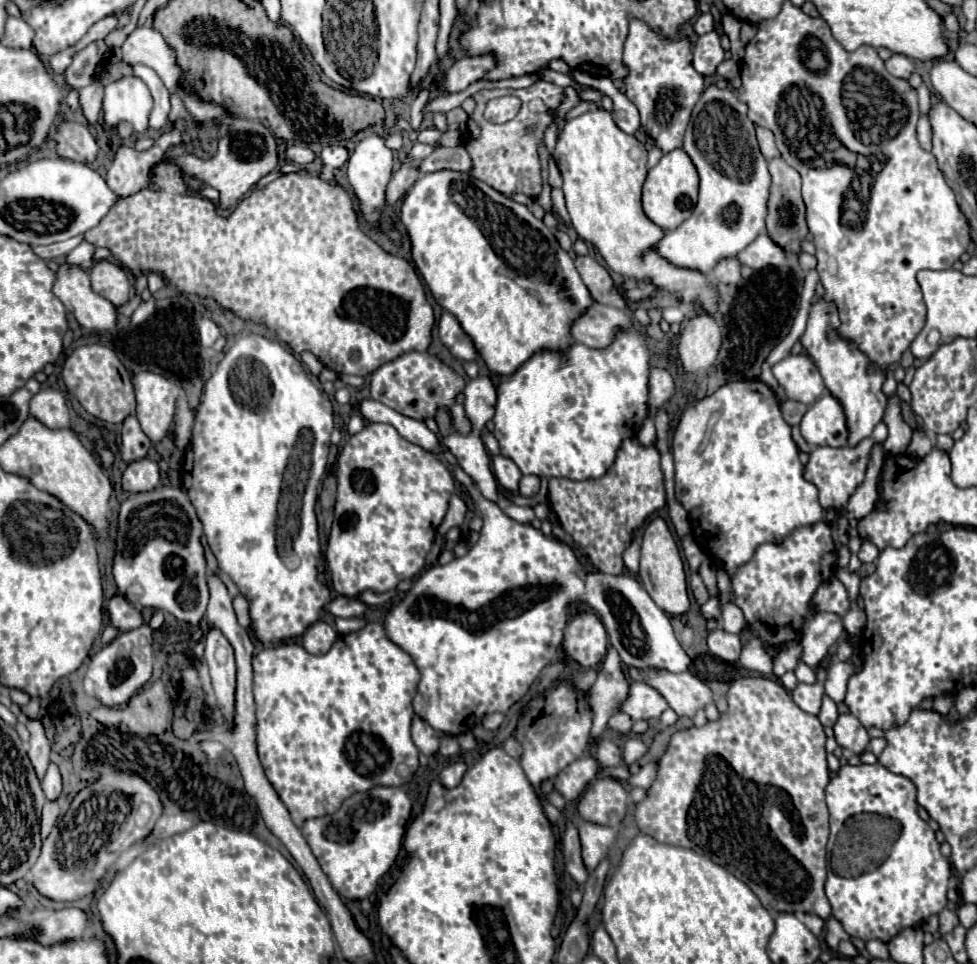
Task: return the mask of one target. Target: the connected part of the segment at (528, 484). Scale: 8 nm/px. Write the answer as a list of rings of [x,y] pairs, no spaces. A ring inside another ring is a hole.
[[[523,476],[519,480],[519,494],[535,496],[537,490],[539,490],[539,478],[537,476]]]

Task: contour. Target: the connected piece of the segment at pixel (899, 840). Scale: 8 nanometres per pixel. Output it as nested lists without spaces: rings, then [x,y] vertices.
[[[879,762],[875,764],[859,764],[859,766],[841,766],[839,772],[831,778],[831,782],[827,784],[827,806],[829,806],[829,824],[831,824],[831,836],[829,836],[829,864],[827,864],[827,882],[825,882],[825,892],[827,898],[831,902],[833,908],[833,916],[843,924],[845,932],[853,938],[861,938],[861,940],[881,940],[881,942],[889,942],[893,936],[897,936],[901,930],[917,926],[921,922],[925,922],[929,916],[939,914],[945,904],[947,904],[947,884],[951,878],[951,864],[949,860],[941,854],[939,850],[939,842],[935,840],[935,832],[931,830],[931,826],[917,814],[917,800],[915,800],[915,784],[901,776],[901,774],[893,774],[891,770],[887,770],[885,766],[881,766]]]

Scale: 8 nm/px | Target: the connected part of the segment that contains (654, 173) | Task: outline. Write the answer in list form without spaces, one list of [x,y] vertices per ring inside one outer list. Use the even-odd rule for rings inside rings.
[[[681,148],[671,150],[659,160],[657,166],[649,170],[649,176],[643,186],[643,210],[649,220],[653,220],[665,232],[671,232],[691,216],[693,206],[697,204],[697,190],[699,176],[691,158]]]

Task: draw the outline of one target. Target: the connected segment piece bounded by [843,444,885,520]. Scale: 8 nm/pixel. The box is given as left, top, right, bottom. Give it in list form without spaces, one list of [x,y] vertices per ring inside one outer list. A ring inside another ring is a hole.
[[[875,444],[875,448],[871,448],[871,464],[867,464],[865,482],[859,484],[859,488],[851,494],[851,500],[847,502],[847,508],[843,510],[843,514],[849,520],[859,520],[859,518],[867,516],[875,508],[877,476],[879,476],[879,470],[883,466],[883,454],[885,452],[883,452],[881,444]]]

